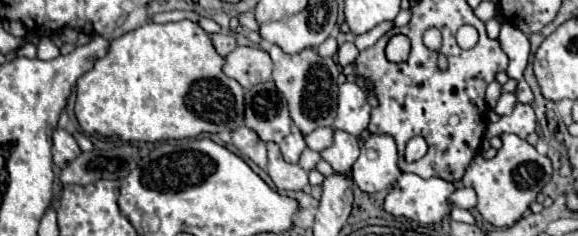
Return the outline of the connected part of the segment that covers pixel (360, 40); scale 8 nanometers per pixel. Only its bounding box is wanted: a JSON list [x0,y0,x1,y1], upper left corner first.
[354,22,394,50]

